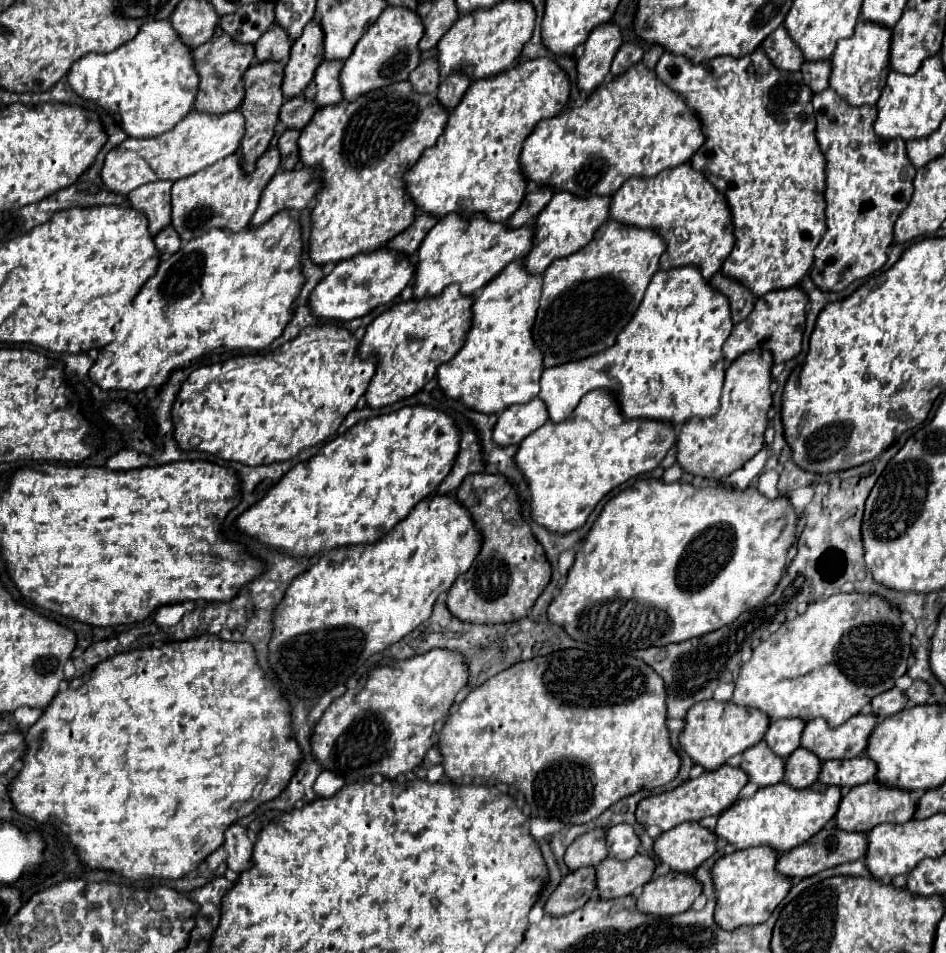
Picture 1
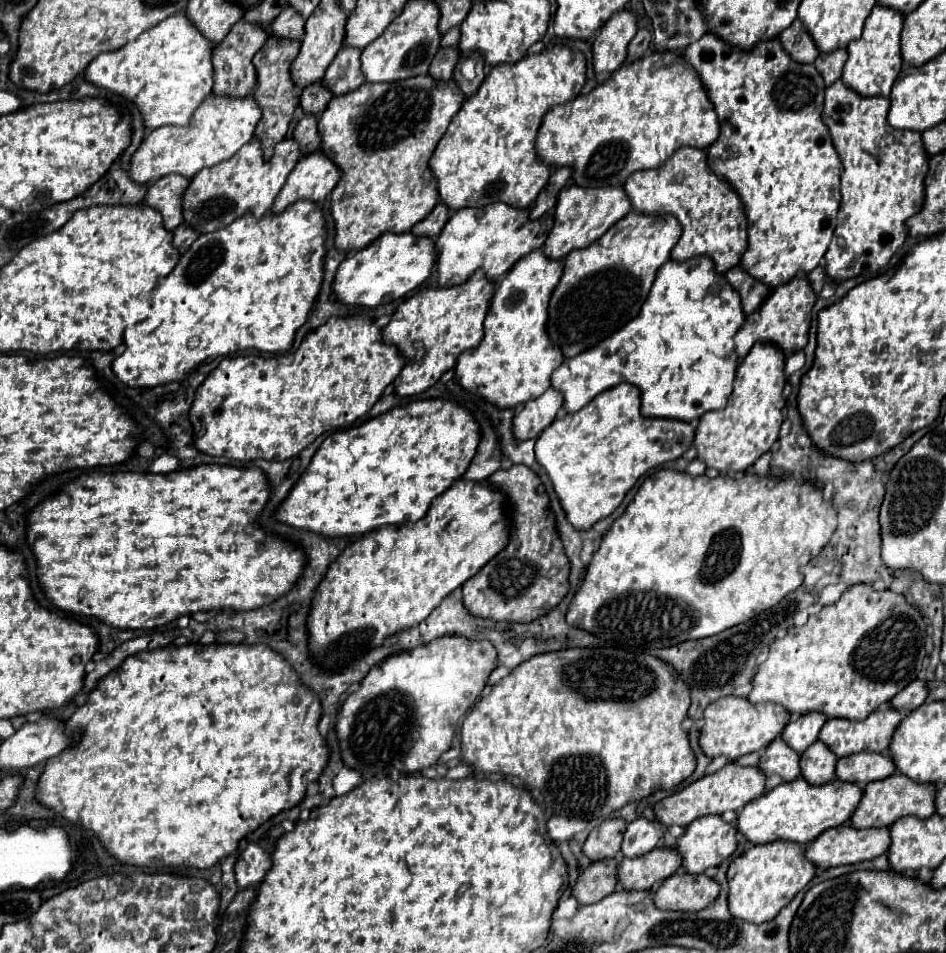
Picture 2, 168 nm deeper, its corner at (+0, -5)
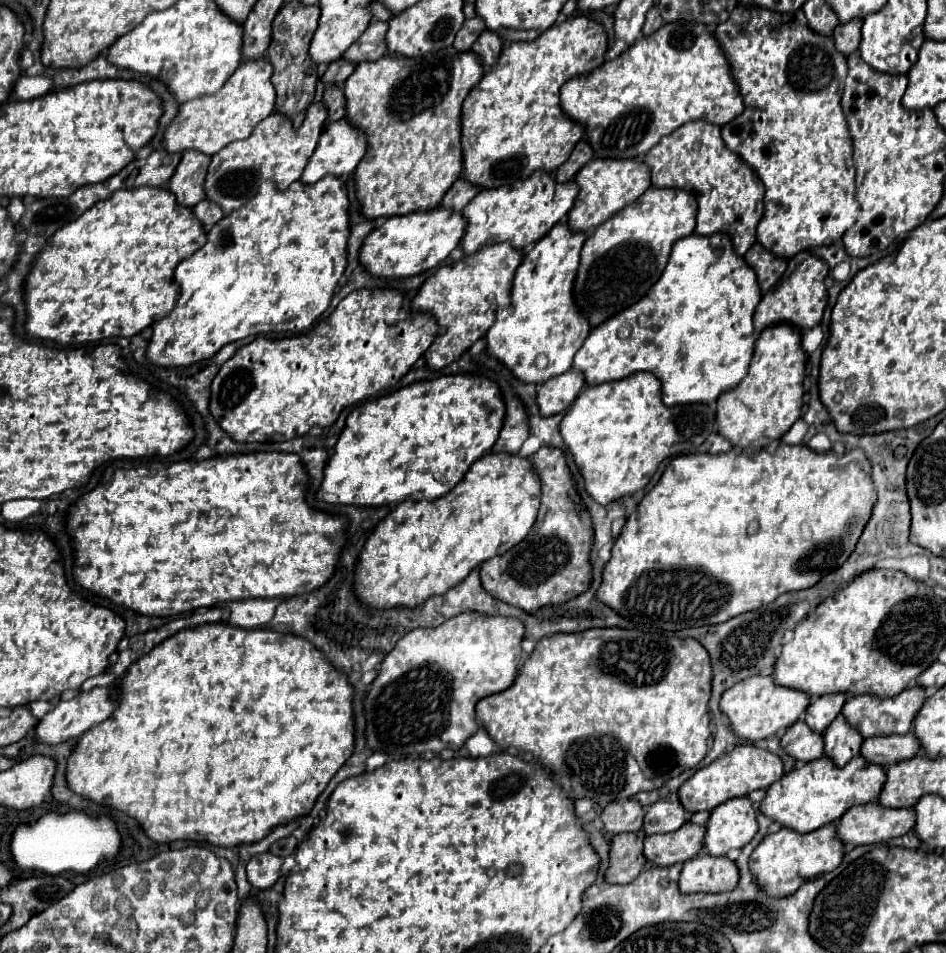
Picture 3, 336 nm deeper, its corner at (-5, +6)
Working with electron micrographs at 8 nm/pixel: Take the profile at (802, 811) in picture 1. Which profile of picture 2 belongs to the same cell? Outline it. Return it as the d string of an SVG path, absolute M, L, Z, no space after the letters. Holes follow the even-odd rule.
M798 777L790 783L780 783L772 791L750 801L740 811L738 829L752 843L772 843L776 839L786 839L800 845L808 845L822 831L846 823L856 811L862 799L862 793L864 789L854 783L844 783L834 779L830 783L816 787L816 785L810 785L804 777Z

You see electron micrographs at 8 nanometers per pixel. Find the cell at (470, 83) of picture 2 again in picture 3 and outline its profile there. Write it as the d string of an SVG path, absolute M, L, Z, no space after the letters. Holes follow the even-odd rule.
M485 30L473 44L473 54L477 54L477 58L481 60L483 64L483 70L491 70L491 66L495 64L495 60L499 58L499 52L501 52L501 38L491 32L491 30Z

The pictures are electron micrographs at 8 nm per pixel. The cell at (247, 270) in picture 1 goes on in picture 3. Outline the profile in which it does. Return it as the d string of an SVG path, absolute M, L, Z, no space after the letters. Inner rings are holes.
M325 176L315 184L293 182L285 190L263 182L257 193L239 210L221 218L209 232L207 242L175 268L179 298L173 310L151 324L145 358L161 368L185 368L211 358L221 346L269 332L305 332L329 306L337 282L347 266L349 200L339 178Z

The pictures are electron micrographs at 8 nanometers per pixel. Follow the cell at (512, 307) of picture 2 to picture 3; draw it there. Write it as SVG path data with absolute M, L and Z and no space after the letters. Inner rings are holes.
M561 222L543 236L533 250L525 254L515 272L509 306L497 310L495 324L485 334L487 354L507 366L523 384L543 384L567 372L573 364L573 356L589 334L589 322L571 300L585 238L585 234L573 234L567 224Z

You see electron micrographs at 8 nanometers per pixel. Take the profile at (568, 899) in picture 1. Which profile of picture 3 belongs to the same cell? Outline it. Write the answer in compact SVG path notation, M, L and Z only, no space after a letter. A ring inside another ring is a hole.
M627 832L613 836L609 850L609 868L605 872L607 884L629 884L645 866L643 832Z

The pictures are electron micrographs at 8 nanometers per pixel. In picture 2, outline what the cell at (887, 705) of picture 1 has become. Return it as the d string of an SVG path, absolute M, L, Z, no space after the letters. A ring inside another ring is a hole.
M912 681L906 689L902 689L898 693L898 697L894 697L890 701L890 705L894 709L898 709L902 715L908 715L910 711L914 711L916 707L920 707L924 701L928 699L928 687L926 687L926 681Z

